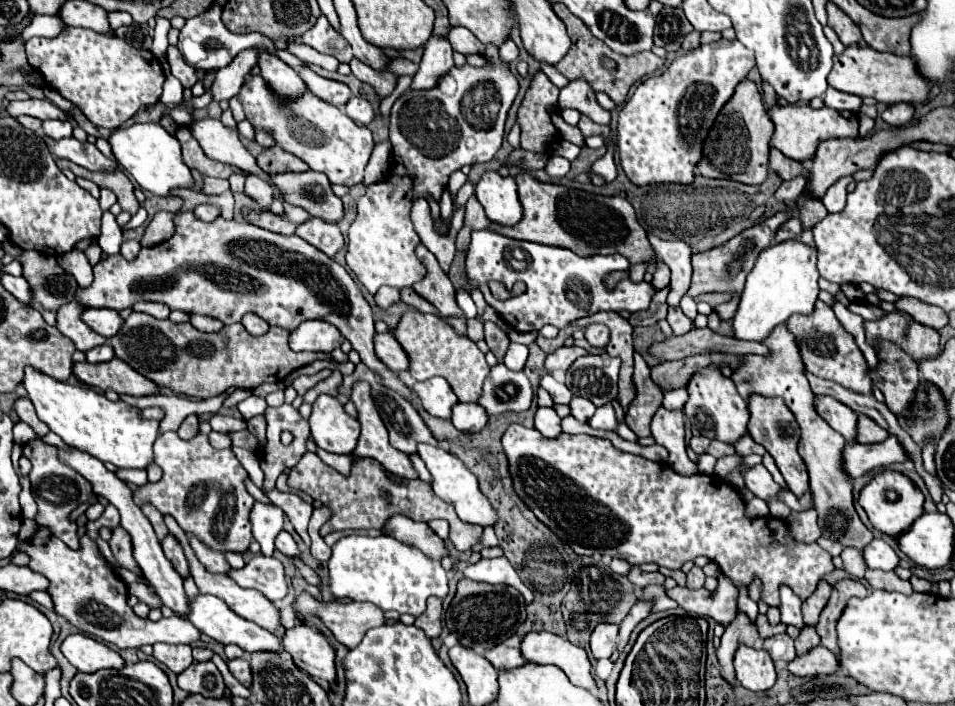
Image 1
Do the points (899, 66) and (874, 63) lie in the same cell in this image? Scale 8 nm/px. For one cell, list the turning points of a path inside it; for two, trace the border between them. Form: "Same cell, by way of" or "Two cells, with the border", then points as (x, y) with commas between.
Same cell, by way of (886, 70)

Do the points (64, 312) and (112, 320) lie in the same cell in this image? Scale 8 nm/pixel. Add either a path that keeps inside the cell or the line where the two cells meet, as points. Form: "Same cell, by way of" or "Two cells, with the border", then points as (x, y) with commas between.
Two cells, with the border (84, 308), (84, 311), (81, 313), (81, 319), (91, 329), (93, 329), (95, 333), (99, 333), (99, 335), (106, 337), (108, 340)

